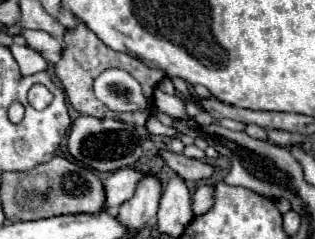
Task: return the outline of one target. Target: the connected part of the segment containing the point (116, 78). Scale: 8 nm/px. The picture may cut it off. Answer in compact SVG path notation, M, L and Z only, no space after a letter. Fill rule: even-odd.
M106 70L94 82L94 94L112 112L136 112L146 110L150 116L162 118L152 98L142 92L142 86L126 70Z

